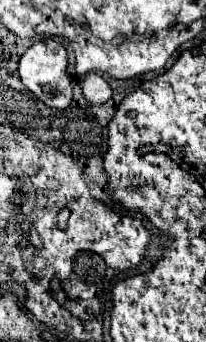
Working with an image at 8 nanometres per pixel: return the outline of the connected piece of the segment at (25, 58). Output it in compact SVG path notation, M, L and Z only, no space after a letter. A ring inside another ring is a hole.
M49 38L33 44L19 60L21 82L47 106L67 108L71 104L71 78L67 76L67 50L61 40Z

